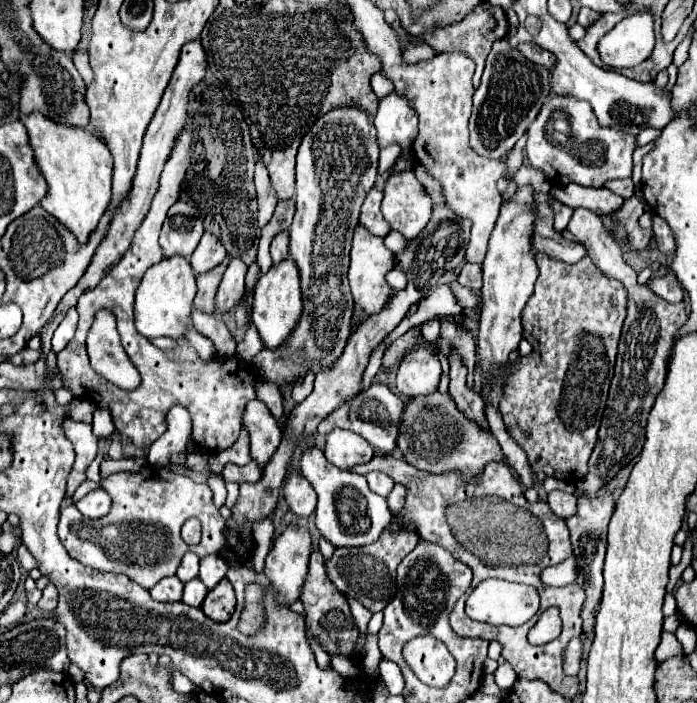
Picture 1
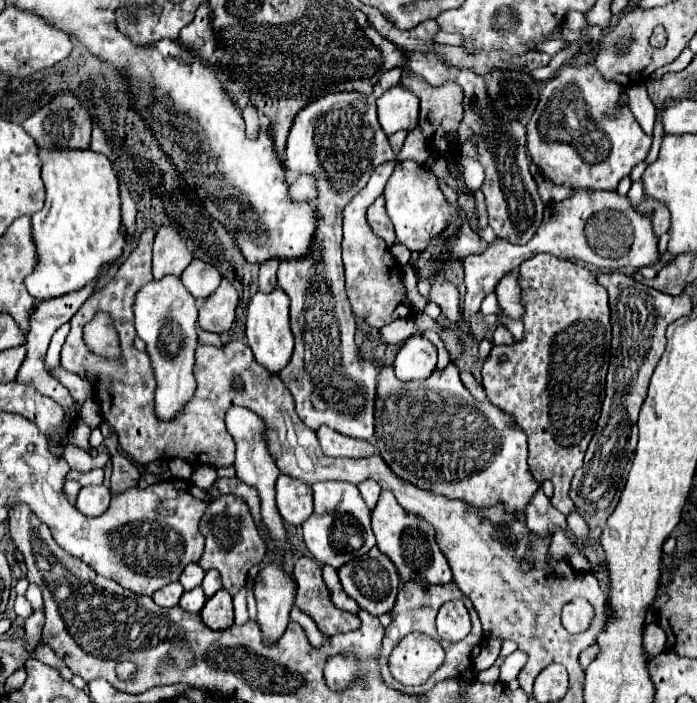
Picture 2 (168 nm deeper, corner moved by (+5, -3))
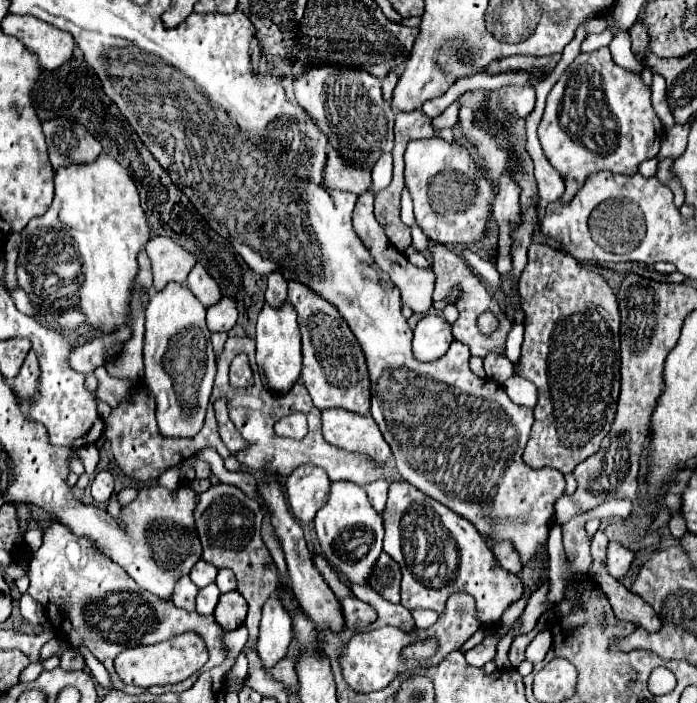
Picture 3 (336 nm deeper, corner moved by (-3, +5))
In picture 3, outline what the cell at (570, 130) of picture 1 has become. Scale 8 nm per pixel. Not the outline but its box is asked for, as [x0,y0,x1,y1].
[537,47,663,201]

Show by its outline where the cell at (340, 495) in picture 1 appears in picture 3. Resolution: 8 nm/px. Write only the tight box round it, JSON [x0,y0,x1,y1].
[313,481,383,585]

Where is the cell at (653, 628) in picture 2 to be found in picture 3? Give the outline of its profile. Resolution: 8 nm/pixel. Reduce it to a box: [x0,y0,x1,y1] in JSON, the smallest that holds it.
[589,531,662,632]

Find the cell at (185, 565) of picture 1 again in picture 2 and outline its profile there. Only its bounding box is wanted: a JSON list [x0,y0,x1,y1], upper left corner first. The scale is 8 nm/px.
[179,563,205,591]

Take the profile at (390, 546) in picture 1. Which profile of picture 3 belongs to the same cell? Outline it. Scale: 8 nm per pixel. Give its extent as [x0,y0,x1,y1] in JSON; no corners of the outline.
[369,553,401,603]

